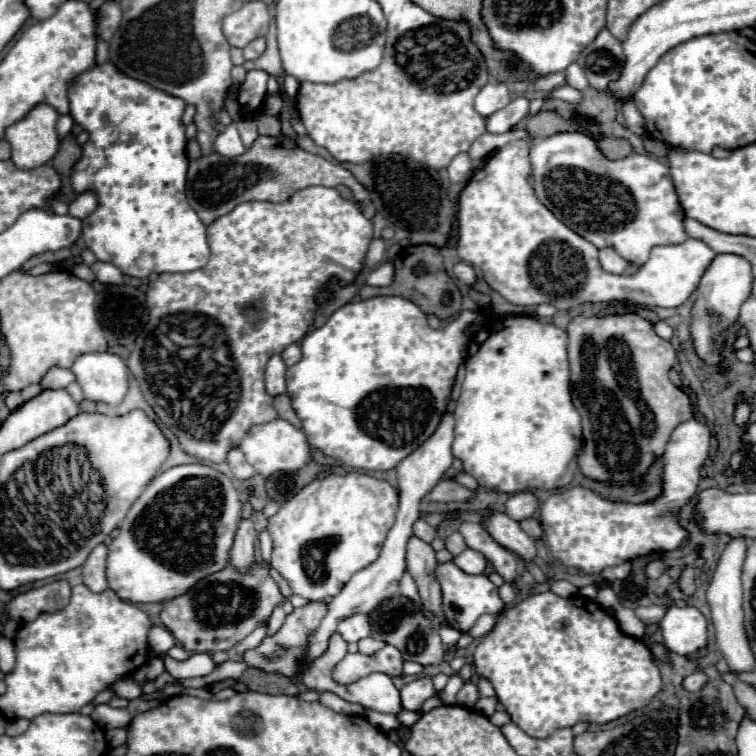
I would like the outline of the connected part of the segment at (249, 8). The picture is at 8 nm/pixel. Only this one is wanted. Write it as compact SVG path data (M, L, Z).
M248 1L222 21L222 31L230 45L246 47L252 39L268 33L270 13L262 1Z

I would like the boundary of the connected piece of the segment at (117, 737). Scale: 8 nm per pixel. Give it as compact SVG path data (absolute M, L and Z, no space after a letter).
M125 726L122 730L112 730L111 733L106 736L110 747L115 748L125 744L127 740L127 729L128 727Z

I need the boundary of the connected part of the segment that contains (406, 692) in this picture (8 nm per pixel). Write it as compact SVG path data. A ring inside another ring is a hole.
M420 677L420 679L414 679L410 683L406 683L402 689L402 705L404 709L420 709L420 705L432 697L436 693L434 685L432 685L432 677Z

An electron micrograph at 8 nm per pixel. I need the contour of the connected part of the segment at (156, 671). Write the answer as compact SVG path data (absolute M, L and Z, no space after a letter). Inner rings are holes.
M154 657L154 661L150 661L148 665L140 667L134 675L136 681L144 681L144 679L156 679L160 673L164 673L164 661L160 657Z

